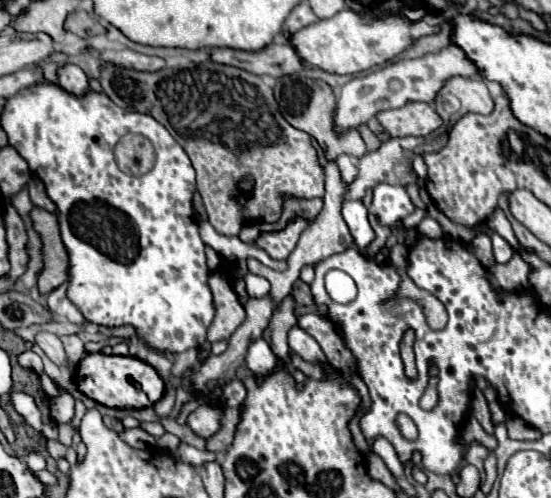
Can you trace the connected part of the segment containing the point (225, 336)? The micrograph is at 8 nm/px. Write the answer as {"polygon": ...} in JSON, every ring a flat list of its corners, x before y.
{"polygon":[[227,271,211,273,209,287,213,293,215,303,215,317,209,325,207,340,214,343,220,340,228,340,245,319,245,309,239,305,237,295,233,293,231,279]]}

